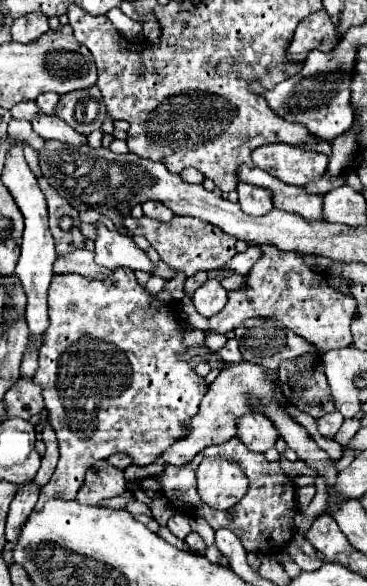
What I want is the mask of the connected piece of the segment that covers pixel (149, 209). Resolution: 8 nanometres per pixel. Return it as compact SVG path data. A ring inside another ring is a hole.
M148 200L148 202L142 204L142 208L144 208L144 216L148 216L148 218L156 218L156 220L160 220L160 222L168 222L168 220L174 218L172 210L168 210L162 202Z

